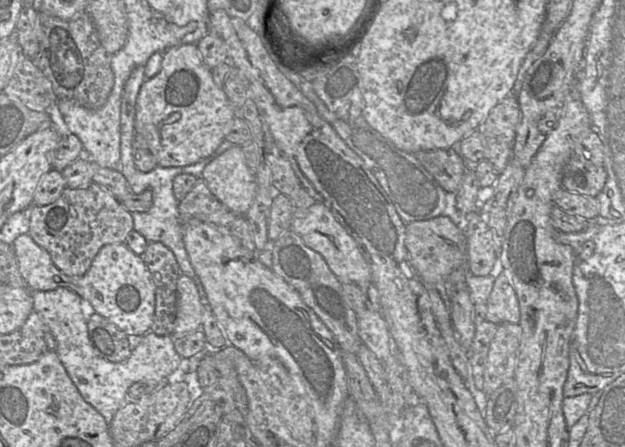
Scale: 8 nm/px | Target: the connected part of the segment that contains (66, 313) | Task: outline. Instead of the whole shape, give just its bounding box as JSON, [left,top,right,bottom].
[31,287,182,425]

